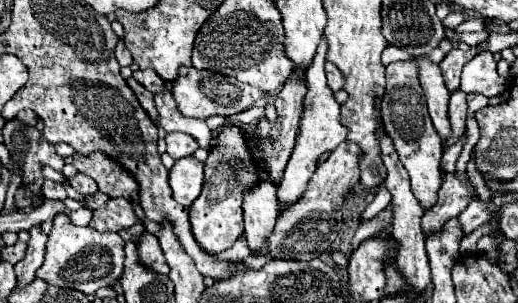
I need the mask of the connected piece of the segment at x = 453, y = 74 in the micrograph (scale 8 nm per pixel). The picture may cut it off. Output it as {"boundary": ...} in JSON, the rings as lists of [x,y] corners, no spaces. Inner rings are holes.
{"boundary":[[[469,46],[465,52],[461,48],[453,48],[439,64],[441,72],[443,72],[443,78],[445,78],[445,84],[447,88],[453,92],[459,88],[459,78],[461,78],[461,70],[465,66],[467,60],[471,60],[477,52],[477,46]]]}

